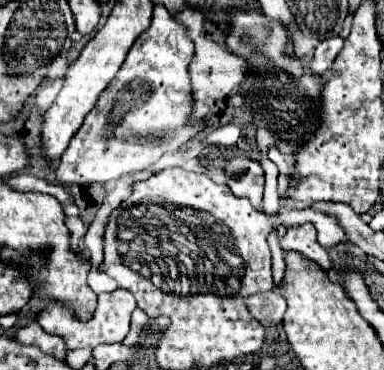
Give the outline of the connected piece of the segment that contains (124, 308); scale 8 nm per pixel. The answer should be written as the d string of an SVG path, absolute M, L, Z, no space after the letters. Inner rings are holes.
M115 289L113 293L103 293L101 299L99 299L99 305L95 309L95 315L81 323L75 319L73 311L57 305L57 303L49 303L45 305L39 313L37 313L37 319L41 323L41 327L47 331L47 333L53 333L53 335L61 335L65 339L65 345L69 349L81 349L81 347L99 347L99 345L111 345L111 343L119 343L125 339L127 331L129 331L129 321L131 321L131 313L135 309L135 299L129 291L125 289Z

